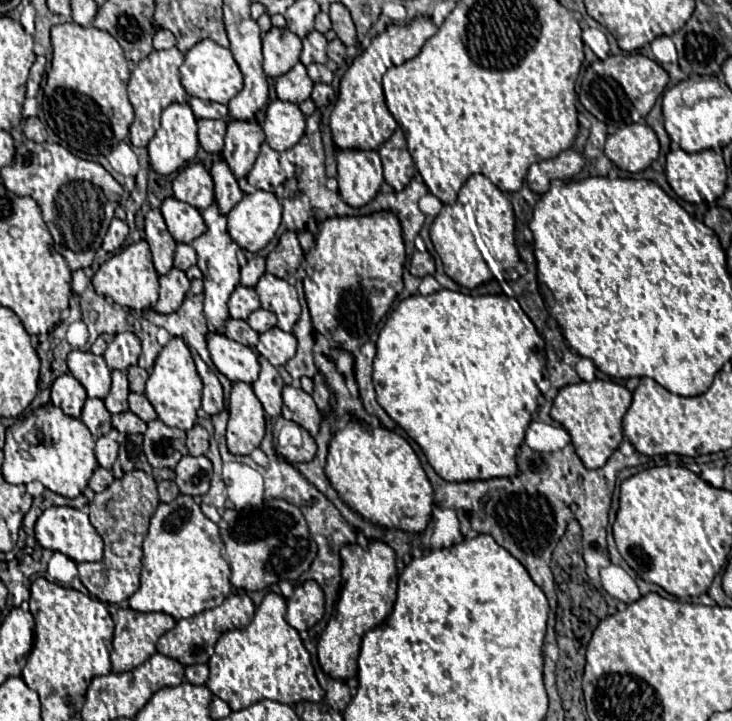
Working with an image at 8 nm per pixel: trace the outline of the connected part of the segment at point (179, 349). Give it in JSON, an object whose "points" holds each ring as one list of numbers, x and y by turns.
{"points":[[175,336,157,356,155,366,149,374,147,380,147,390,145,396,153,404,159,420,171,428,181,428,181,430,191,430,197,420,197,410,201,408,201,378,195,368,191,350,185,342,185,338]]}

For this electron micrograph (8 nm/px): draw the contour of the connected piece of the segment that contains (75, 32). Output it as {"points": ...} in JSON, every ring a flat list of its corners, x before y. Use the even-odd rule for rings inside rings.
{"points":[[57,24,51,28,51,42,53,42,53,60,51,72,47,74,45,98,43,98,43,112,49,128,61,138,61,142,75,152,77,156,109,156,109,152,129,138,129,126,133,122,133,106,127,98,127,82,131,78,129,62,123,56,121,46,117,40,103,30,93,26,77,26]]}

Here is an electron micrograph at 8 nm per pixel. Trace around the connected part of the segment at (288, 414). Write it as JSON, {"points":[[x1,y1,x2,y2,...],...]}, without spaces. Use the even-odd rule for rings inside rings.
{"points":[[295,386,283,388,283,418,303,426,311,436,317,436,321,426,321,414,313,398]]}

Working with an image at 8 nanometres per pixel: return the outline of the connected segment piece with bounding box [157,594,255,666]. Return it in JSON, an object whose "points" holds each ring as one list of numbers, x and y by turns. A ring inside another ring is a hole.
{"points":[[231,594,225,598,225,602,213,610,205,610,201,614,195,614,191,618,179,620,173,630,165,632,157,642,157,652,163,656,169,656,177,660,181,666,193,666,193,664,207,664,217,640,231,630,247,628,255,616,255,606,247,594]]}

